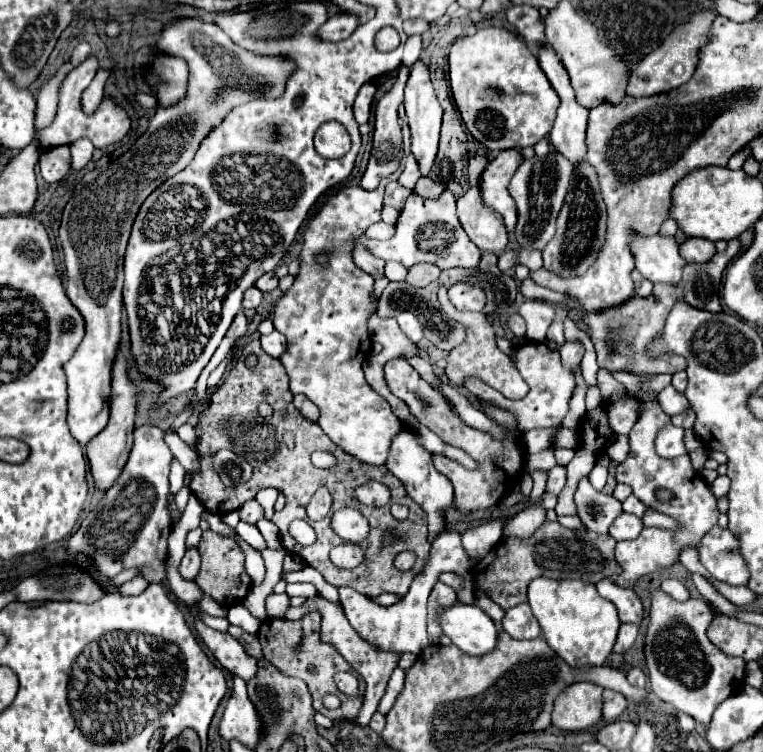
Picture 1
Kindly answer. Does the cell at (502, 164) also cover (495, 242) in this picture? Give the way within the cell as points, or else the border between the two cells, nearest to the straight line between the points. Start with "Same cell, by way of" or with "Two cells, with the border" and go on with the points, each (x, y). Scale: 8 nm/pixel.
Two cells, with the border (488, 160), (485, 170), (481, 173), (479, 183), (481, 201), (487, 207), (493, 209), (493, 211), (501, 214), (508, 233)

